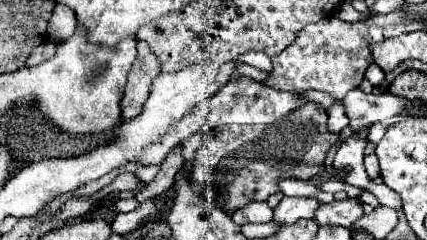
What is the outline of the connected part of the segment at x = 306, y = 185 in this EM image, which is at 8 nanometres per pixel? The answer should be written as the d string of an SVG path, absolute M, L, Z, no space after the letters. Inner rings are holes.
M279 179L279 191L287 197L311 197L319 203L333 203L333 193L325 193L319 185L313 185L303 179Z

